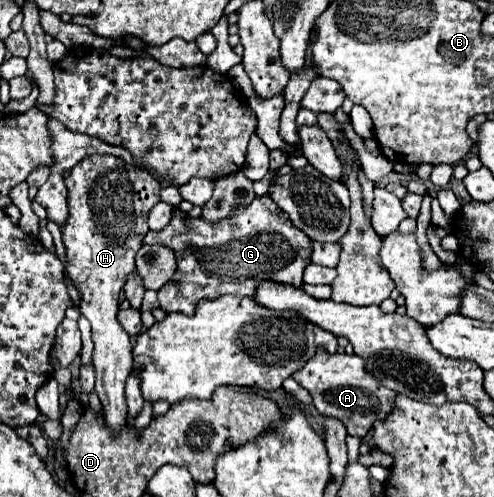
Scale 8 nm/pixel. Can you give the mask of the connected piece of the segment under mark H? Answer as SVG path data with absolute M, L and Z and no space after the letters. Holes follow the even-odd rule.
M93 154L81 160L71 174L65 178L65 186L69 190L67 204L69 204L69 218L63 226L63 244L67 248L67 258L69 266L67 272L71 280L75 282L79 294L81 294L81 314L91 322L91 332L93 332L93 368L95 368L95 390L97 396L103 404L103 416L105 424L113 434L119 434L121 428L127 426L127 408L125 408L125 380L129 378L129 372L133 372L131 366L131 340L129 334L121 328L117 322L117 310L119 310L119 292L123 288L125 276L135 268L133 260L137 250L143 246L143 236L149 230L147 228L147 214L149 210L159 202L159 190L161 184L157 180L139 168L129 168L121 158L111 156L111 154ZM107 174L107 186L95 186L101 176Z

